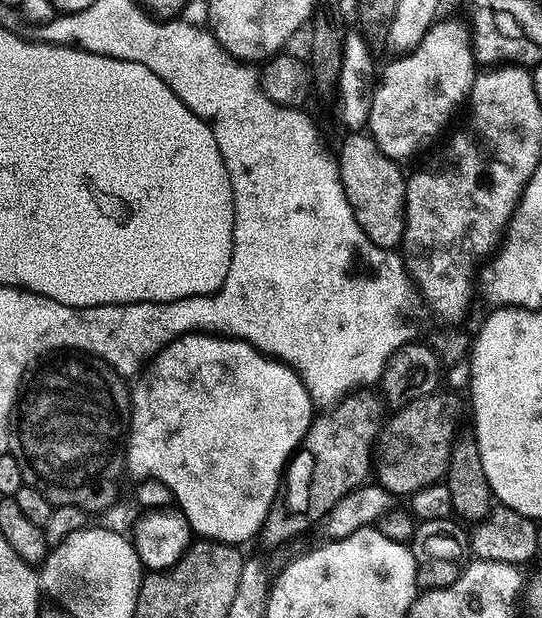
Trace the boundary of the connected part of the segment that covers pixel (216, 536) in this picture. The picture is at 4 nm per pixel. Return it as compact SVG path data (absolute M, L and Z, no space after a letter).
M186 333L175 341L169 341L159 353L154 354L142 372L137 374L134 383L130 389L130 423L128 436L124 441L124 465L132 465L138 473L159 473L159 480L171 489L177 508L191 514L199 513L198 521L196 517L192 525L193 532L199 538L223 541L225 545L236 546L241 546L242 541L248 540L249 537L257 538L269 508L272 507L273 499L280 490L283 470L287 468L292 454L301 446L302 438L316 413L315 406L297 373L289 365L284 365L281 361L261 353L259 349L254 349L247 341L208 333Z

